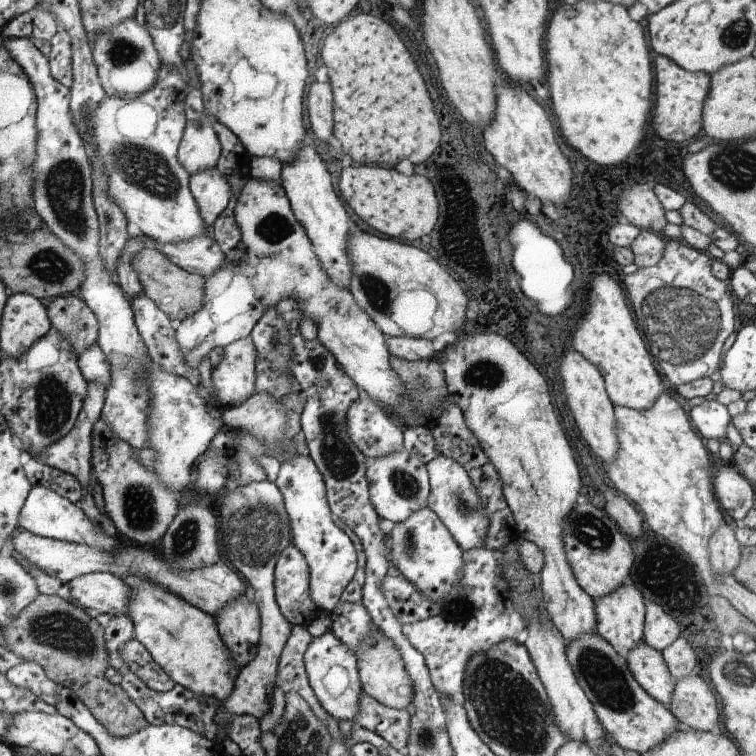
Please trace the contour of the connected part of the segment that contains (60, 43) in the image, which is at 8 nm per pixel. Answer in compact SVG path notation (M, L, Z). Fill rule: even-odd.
M58 29L50 39L49 67L52 69L53 77L67 88L73 86L71 56L71 38L66 31Z

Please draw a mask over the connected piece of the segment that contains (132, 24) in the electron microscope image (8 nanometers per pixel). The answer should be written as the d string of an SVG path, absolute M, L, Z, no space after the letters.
M135 18L121 22L112 31L97 35L92 41L92 48L97 73L108 96L132 100L148 92L160 78L161 58L153 37L148 28Z

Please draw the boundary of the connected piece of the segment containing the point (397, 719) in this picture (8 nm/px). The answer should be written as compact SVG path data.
M369 694L361 696L361 711L355 718L358 726L378 733L385 738L397 751L406 752L410 734L410 713L406 709L393 709L377 700Z

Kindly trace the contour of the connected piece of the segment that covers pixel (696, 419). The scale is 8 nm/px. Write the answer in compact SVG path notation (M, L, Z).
M705 400L690 409L690 418L704 438L716 438L720 442L727 440L726 428L731 420L727 406L715 400Z

